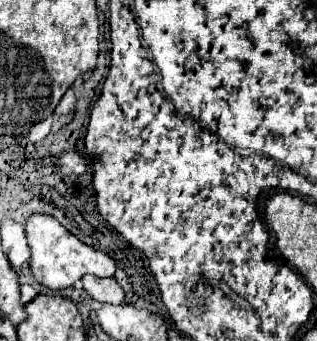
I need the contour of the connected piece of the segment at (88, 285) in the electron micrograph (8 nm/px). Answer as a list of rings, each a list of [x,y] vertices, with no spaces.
[[[84,276],[82,288],[98,302],[102,304],[120,304],[124,300],[124,292],[120,284],[114,278],[96,278],[96,276]]]

